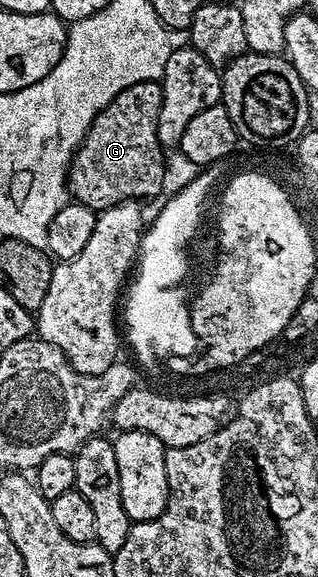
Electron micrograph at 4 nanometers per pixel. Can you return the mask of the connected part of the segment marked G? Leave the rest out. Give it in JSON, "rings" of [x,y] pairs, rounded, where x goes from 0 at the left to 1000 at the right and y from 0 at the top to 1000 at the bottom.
{"rings":[[[456,139],[428,142],[377,163],[365,163],[365,170],[352,170],[346,182],[311,194],[267,243],[220,279],[214,333],[242,352],[277,360],[289,354],[343,354],[352,360],[368,355],[358,347],[374,354],[393,350],[384,340],[399,340],[406,347],[421,348],[421,333],[459,333],[459,326],[484,326],[484,319],[497,319],[497,305],[516,312],[525,310],[528,291],[509,286],[516,258],[497,243],[497,192],[506,175],[506,144],[494,139]]]}

